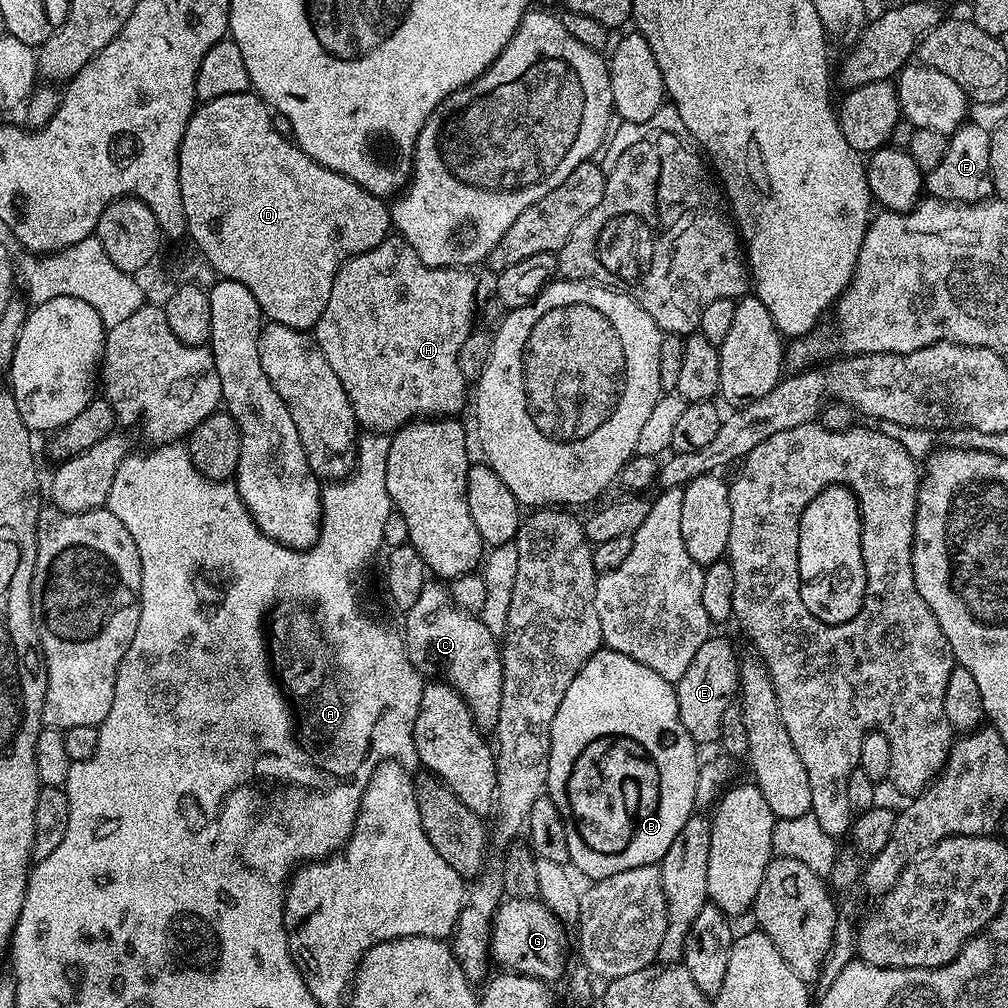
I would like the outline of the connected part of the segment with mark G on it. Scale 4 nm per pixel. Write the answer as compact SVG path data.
M539 898L505 899L492 919L491 959L495 963L497 960L501 964L499 967L509 972L553 982L560 975L563 977L569 967L568 940L564 937L564 928L565 925Z

